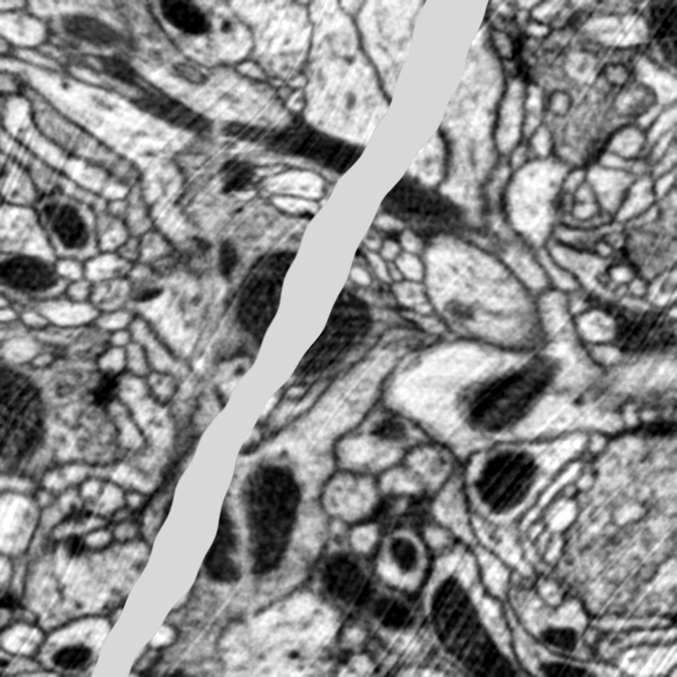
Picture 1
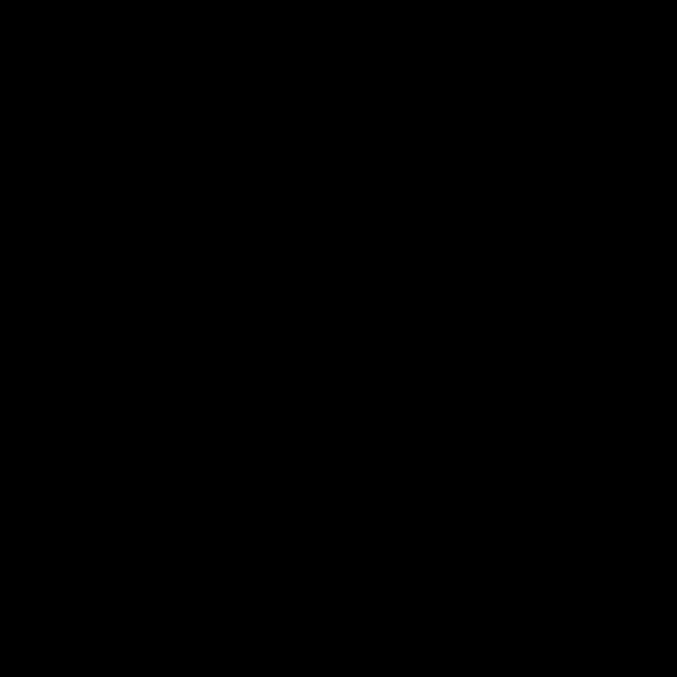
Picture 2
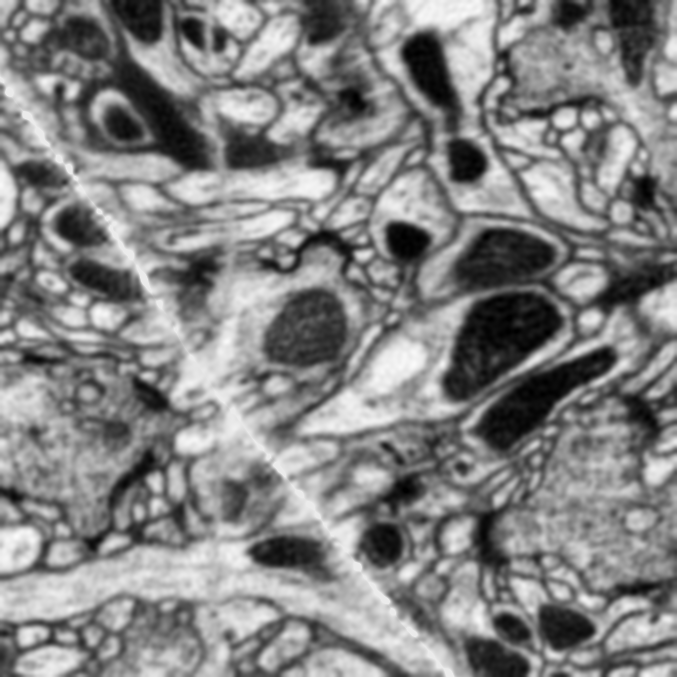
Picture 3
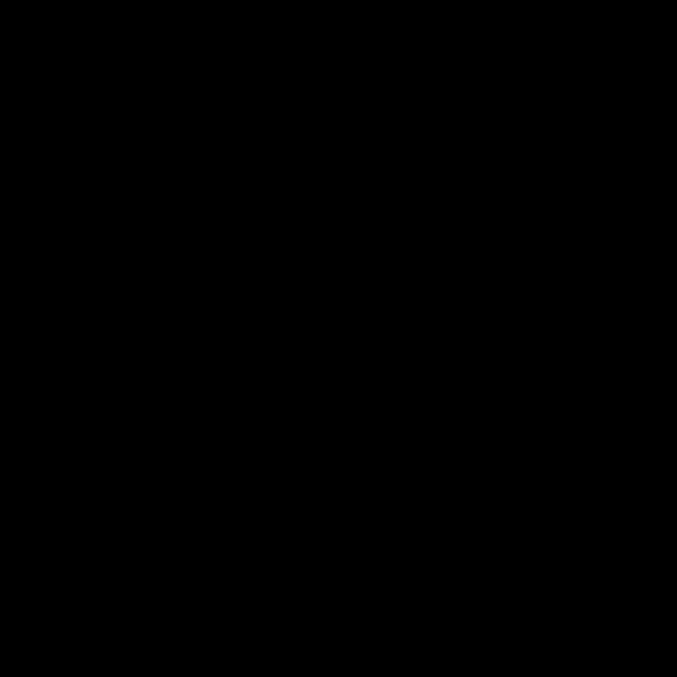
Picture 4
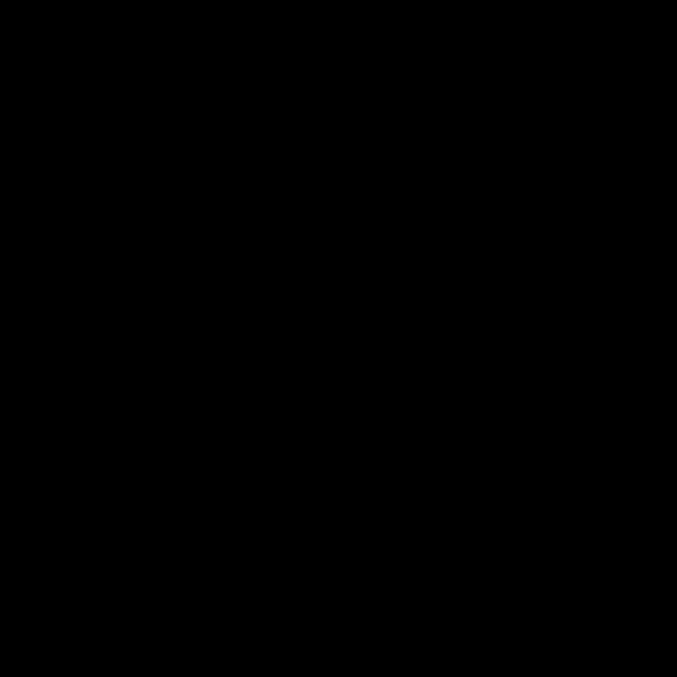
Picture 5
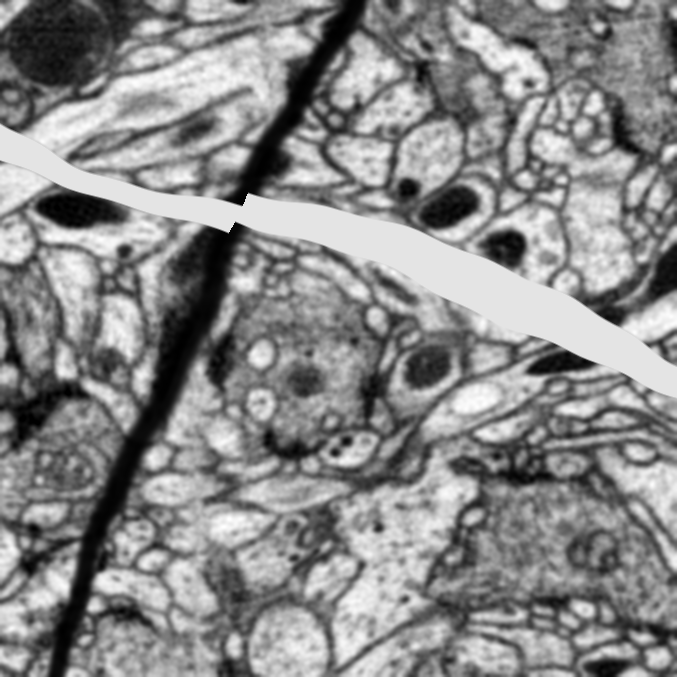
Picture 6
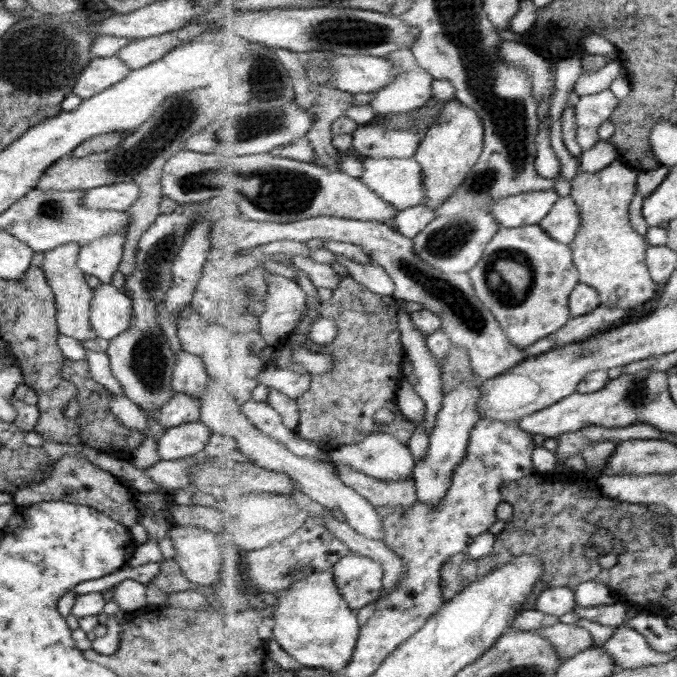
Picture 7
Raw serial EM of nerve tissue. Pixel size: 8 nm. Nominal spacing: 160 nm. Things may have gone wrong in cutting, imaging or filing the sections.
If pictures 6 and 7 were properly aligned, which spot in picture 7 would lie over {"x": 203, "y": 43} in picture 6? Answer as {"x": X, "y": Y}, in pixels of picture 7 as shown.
{"x": 170, "y": 56}

